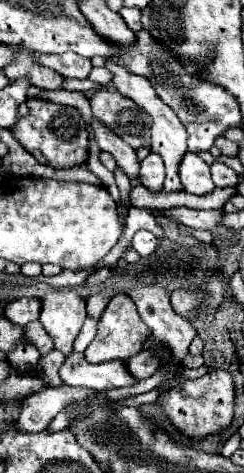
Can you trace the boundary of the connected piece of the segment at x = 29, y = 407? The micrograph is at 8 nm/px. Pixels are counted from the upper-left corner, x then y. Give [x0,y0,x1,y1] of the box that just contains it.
[17,386,95,432]

